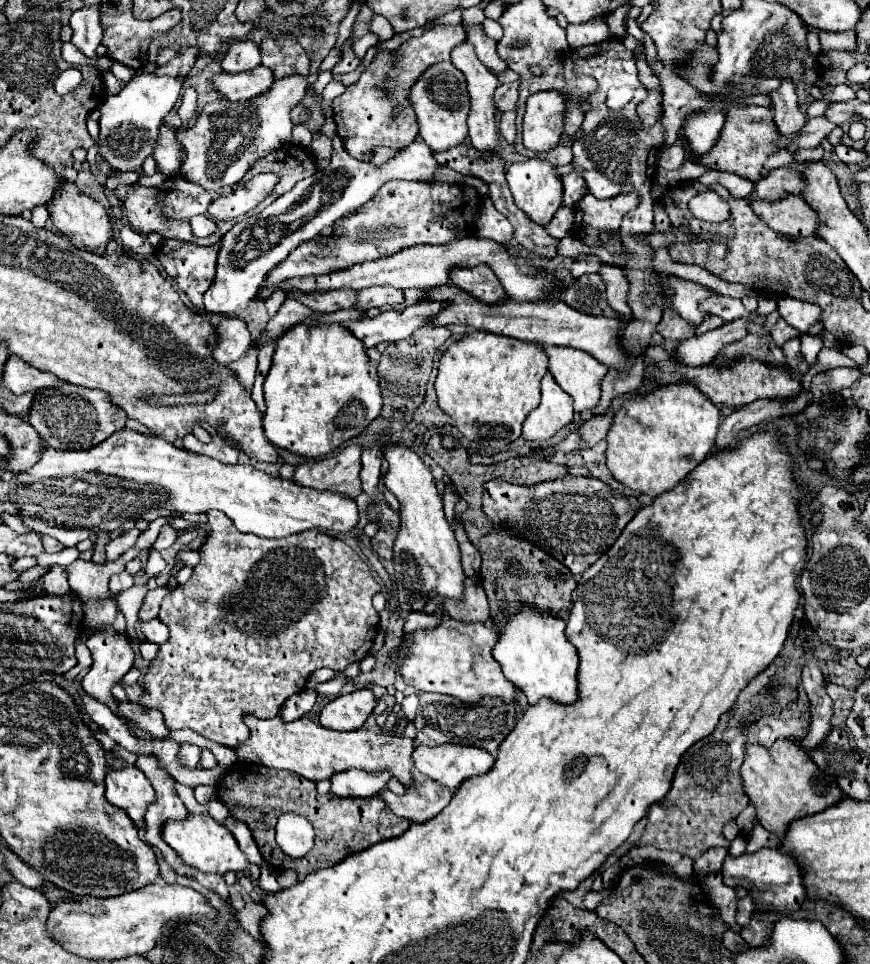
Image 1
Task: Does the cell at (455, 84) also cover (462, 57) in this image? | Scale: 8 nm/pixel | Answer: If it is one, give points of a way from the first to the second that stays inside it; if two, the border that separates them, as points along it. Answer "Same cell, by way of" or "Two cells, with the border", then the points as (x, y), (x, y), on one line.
Two cells, with the border (450, 61), (459, 70), (461, 70), (461, 72), (463, 72), (467, 81), (467, 90), (470, 98), (470, 110), (468, 113), (467, 120), (468, 136)

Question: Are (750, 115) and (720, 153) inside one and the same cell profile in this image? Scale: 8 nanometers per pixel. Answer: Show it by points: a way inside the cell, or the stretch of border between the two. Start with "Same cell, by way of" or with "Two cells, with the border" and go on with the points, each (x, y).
Same cell, by way of (729, 133)

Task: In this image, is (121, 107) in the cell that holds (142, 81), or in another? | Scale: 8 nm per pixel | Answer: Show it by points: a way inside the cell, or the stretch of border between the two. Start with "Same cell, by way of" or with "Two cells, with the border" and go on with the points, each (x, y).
Same cell, by way of (131, 96)

